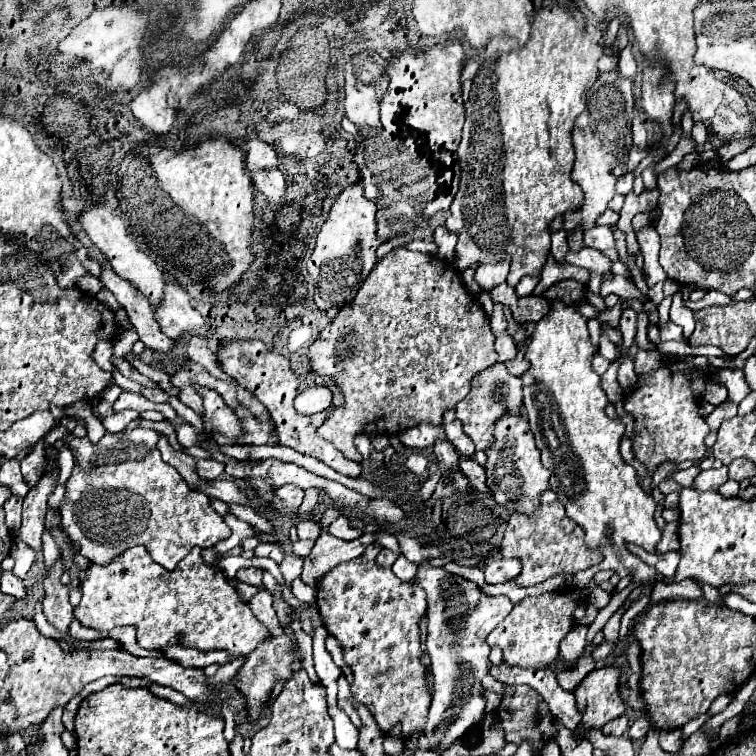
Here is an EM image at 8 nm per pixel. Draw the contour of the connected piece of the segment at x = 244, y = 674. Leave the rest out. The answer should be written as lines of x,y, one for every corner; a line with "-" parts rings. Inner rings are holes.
287,635
267,637
265,641
261,641
257,645
257,649
253,653
247,655
245,665
235,675
233,681
245,693
245,697
247,697
247,707
249,707
251,719
259,719
261,717
261,705
269,699
273,683
279,681
279,679
287,681
287,677
291,677
291,673
301,667
301,655
299,653
293,655
291,649
293,649
293,643
291,643
291,637
287,637

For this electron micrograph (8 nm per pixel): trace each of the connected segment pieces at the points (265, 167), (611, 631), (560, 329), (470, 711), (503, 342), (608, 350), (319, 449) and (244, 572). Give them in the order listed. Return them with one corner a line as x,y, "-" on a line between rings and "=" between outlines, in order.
255,139
249,141
247,163
251,165
251,171
271,171
277,167
277,155
271,145
=
625,605
623,609
619,609
609,621
607,621
607,625
603,627
603,635
605,635
605,641
609,641
609,643
617,643
617,633
619,633
619,619
621,619
621,615
625,613
625,609
627,609
629,605
=
553,301
551,311
537,323
531,343
525,351
525,359
531,363
531,369
523,373
523,405
527,411
527,419
531,431
535,433
537,449
541,449
541,461
551,471
551,491
557,493
559,501
567,509
567,517
573,519
585,531
585,543
591,551
601,551
603,561
597,567
589,567
579,571
573,579
575,587
583,587
583,577
593,577
601,569
611,569
619,577
631,577
633,585
643,587
647,579
655,579
657,571
645,565
637,555
627,549
627,543
641,545
647,553
655,553
661,541
661,529
655,525
653,513
657,503
649,493
641,489
637,483
635,469
623,461
619,453
621,437
625,431
625,423
619,419
609,419
605,407
609,403
605,391
601,389
599,375
591,369
591,357
595,349
589,341
587,319
575,311
575,305
563,305
561,301
=
419,565
417,571
417,583
427,593
427,655
431,657
431,673
433,673
433,699
429,707
429,721
425,727
429,749
437,749
443,745
453,743
459,739
471,725
479,723
485,715
485,697
483,697
483,685
481,679
489,673
489,645
485,643
487,635
511,613
513,603
505,595
487,595
481,591
479,585
473,581
467,581
459,575
453,575
445,571
443,567
425,567
=
503,333
503,335
499,335
497,341
495,341
495,351
497,351
497,355
499,355
499,361
509,361
509,359
515,357
517,345
513,343
511,335
=
603,335
603,337
601,337
601,341
599,341
599,353
601,353
605,359
615,361
615,359
617,359
617,355
619,355
619,347
617,347
615,343
611,343
611,341
=
231,341
231,345
223,345
219,349
219,363
223,365
223,371
227,375
231,375
239,385
249,389
251,393
255,393
255,397
269,409
269,413
275,421
281,445
291,447
291,449
295,449
303,455
315,457
315,459
323,461
325,465
329,465
331,469
335,469
341,475
347,475
347,477
353,477
353,479
363,477
359,463
347,461
329,441
323,441
321,437
317,437
317,431
309,423
309,417
299,415
295,411
293,399
297,395
299,379
291,371
289,359
285,355
277,355
277,353
267,351
265,343
261,343
261,341
=
249,567
249,569
239,569
237,571
237,579
243,581
243,583
249,583
249,585
255,585
257,589
265,589
263,581
261,581
261,569
255,569
255,567

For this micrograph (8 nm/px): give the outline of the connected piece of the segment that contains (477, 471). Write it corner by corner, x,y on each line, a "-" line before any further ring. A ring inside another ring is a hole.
461,459
461,471
465,473
465,477
469,479
469,485
473,489
477,489
479,493
487,493
487,485
485,485
485,469
475,461
467,461
467,459

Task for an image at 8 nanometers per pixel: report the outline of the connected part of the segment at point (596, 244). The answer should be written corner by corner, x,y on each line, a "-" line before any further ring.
595,227
589,229
585,233
585,245
599,249
599,251
607,251
607,249
615,249
615,235
611,227

